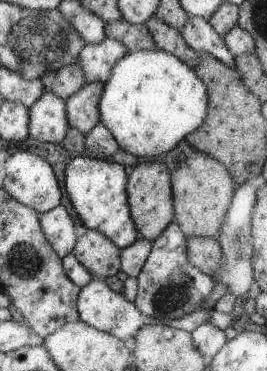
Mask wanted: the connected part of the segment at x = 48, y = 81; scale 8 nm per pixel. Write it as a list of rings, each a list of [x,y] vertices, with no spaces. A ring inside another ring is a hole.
[[[78,63],[63,65],[57,68],[57,71],[50,70],[42,74],[39,79],[43,83],[44,92],[57,95],[62,99],[70,97],[86,84],[83,70]]]

